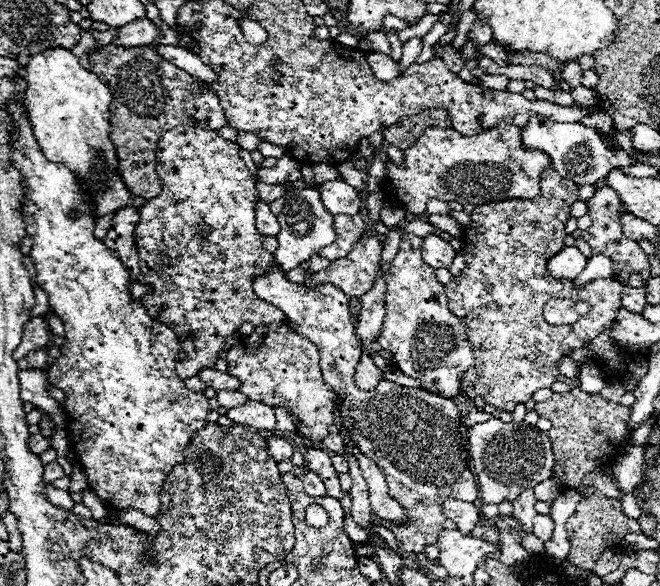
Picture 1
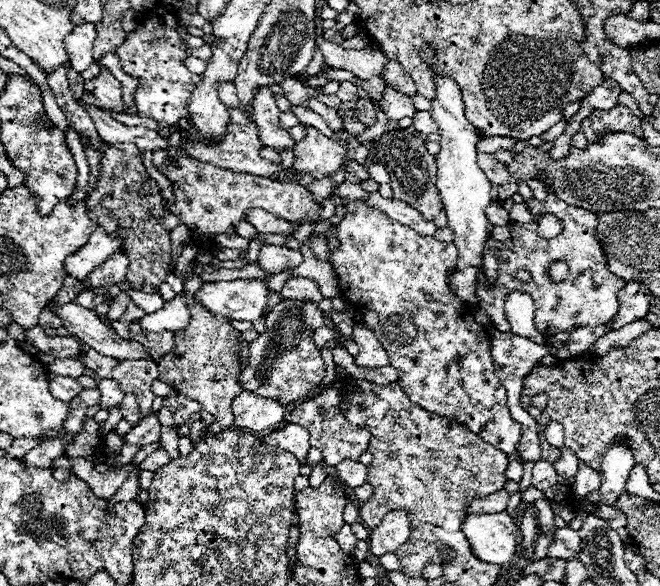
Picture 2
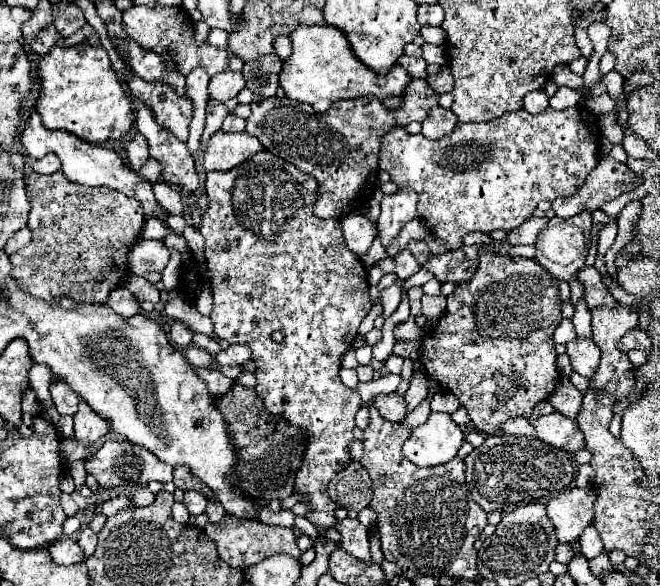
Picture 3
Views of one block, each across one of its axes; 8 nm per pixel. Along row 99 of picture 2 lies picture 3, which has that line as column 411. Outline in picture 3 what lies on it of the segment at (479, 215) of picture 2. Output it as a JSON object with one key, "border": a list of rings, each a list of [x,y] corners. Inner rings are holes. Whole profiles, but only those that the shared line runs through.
{"border":[[[430,412],[428,420],[412,430],[410,438],[402,446],[402,452],[412,464],[426,468],[450,462],[462,442],[464,434],[450,414]]]}

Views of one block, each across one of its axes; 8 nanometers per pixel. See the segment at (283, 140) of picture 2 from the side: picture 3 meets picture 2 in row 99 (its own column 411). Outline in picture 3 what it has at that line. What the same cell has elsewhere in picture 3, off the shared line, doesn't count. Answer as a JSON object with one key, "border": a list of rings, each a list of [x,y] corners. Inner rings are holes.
{"border":[[[408,250],[398,252],[396,258],[394,258],[394,264],[396,264],[394,272],[400,280],[406,280],[406,278],[410,278],[412,274],[416,274],[420,270],[420,264],[416,262],[416,258]]]}

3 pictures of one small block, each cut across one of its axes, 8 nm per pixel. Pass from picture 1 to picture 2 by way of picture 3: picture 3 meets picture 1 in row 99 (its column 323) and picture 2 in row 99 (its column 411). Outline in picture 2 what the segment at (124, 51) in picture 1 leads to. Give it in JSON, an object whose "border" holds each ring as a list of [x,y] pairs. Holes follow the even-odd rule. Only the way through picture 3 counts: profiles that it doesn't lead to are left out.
{"border":[[[102,66],[100,74],[92,80],[84,82],[84,94],[80,96],[86,104],[98,106],[102,110],[116,110],[122,112],[124,102],[122,102],[122,88],[120,82],[112,76],[108,68]]]}

